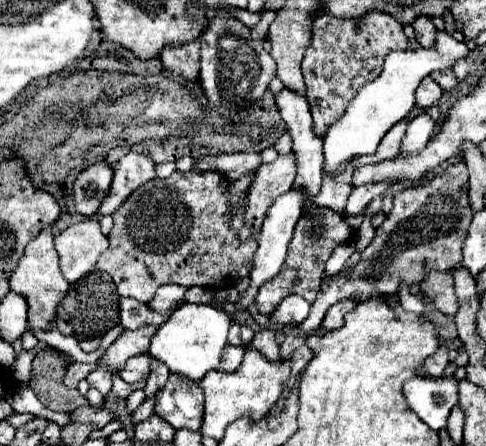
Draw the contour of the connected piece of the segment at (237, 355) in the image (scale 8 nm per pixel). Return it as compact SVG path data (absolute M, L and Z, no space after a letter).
M226 344L226 350L222 350L222 360L220 360L218 370L226 370L226 372L238 370L238 366L242 362L242 356L244 356L244 348L242 346Z

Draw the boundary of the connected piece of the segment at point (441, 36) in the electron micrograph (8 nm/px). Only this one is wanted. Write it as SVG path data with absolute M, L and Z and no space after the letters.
M444 30L436 32L436 42L432 48L416 48L404 52L390 52L384 58L384 68L380 76L364 84L358 94L348 102L344 114L326 130L324 136L324 172L338 172L344 162L350 162L362 154L374 154L384 134L400 120L408 118L416 108L414 92L420 82L434 70L452 68L458 58L468 56L468 46L454 40Z

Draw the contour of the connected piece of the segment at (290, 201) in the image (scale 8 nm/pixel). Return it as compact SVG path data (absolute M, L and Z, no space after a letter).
M290 188L286 194L282 194L280 198L274 200L274 204L268 208L266 212L266 218L262 222L262 228L260 228L260 238L258 238L258 250L254 254L254 270L250 272L250 288L244 292L244 300L236 304L238 310L244 310L244 306L250 304L250 300L258 294L258 288L274 278L280 270L280 266L284 264L286 260L286 254L288 254L288 244L290 244L290 238L292 238L292 232L294 232L294 226L298 222L298 218L302 216L302 210L304 210L304 204L306 204L306 190L302 188Z

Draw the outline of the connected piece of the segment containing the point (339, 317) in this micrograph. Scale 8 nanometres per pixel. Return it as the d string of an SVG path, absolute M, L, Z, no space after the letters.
M338 302L338 304L334 304L334 306L326 312L326 318L324 318L324 322L322 322L322 330L324 330L324 332L330 332L330 330L334 330L334 328L342 328L342 326L344 326L344 314L350 312L350 310L354 310L356 304L358 304L358 302Z

